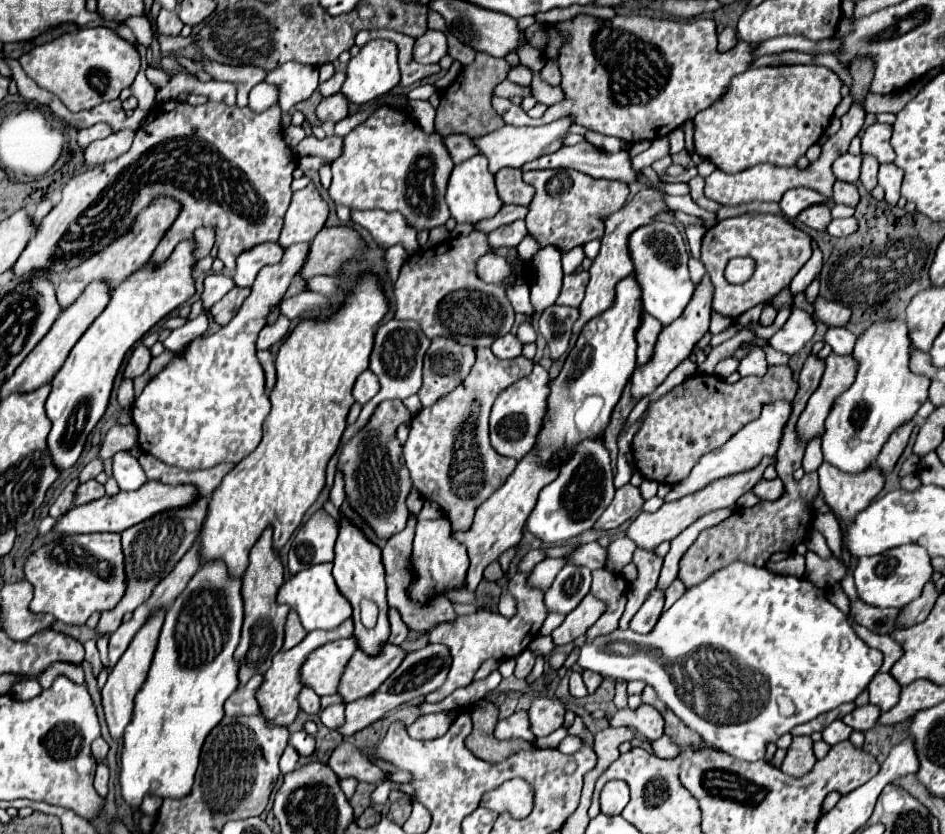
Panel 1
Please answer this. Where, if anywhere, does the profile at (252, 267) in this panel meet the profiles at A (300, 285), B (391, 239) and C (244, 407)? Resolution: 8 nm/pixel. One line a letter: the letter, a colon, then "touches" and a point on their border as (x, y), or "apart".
A: apart
B: apart
C: touches (267, 265)

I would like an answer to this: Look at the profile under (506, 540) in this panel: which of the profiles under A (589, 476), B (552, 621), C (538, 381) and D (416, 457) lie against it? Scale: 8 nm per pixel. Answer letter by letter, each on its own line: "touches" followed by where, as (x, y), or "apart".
A: touches (538, 496)
B: apart
C: touches (525, 455)
D: touches (484, 501)

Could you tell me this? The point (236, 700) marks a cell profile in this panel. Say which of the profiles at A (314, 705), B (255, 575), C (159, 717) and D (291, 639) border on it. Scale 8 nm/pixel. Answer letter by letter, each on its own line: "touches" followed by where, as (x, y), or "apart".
A: apart
B: touches (250, 679)
C: touches (227, 699)
D: apart

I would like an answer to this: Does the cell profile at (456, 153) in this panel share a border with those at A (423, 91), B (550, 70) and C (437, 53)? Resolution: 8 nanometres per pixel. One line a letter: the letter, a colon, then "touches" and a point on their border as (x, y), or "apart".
A: apart
B: apart
C: apart

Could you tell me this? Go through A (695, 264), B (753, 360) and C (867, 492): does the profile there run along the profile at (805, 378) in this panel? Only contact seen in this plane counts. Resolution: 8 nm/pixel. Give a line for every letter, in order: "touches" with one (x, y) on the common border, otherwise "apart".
A: apart
B: apart
C: touches (818, 482)

